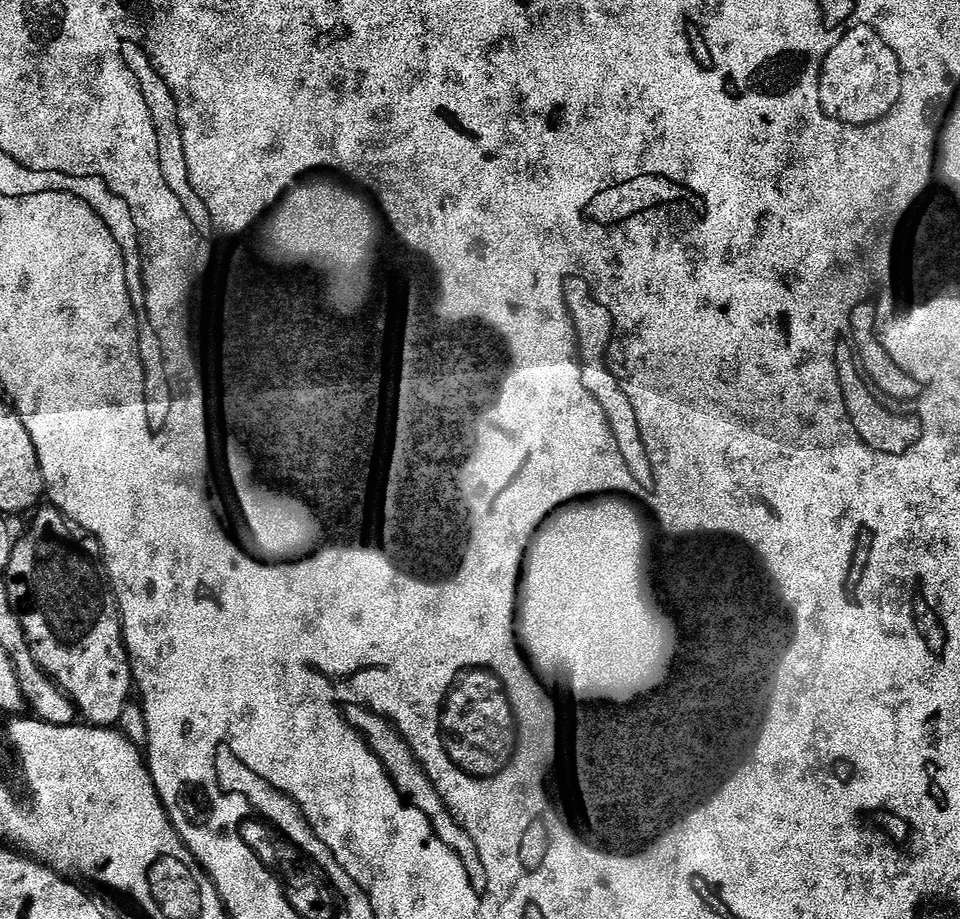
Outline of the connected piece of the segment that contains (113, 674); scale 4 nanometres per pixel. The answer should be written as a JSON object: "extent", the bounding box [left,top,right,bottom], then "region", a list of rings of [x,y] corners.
{"extent":[6,507,134,728],"region":[[[44,507],[31,517],[28,533],[17,539],[14,554],[10,554],[6,569],[10,602],[20,613],[30,654],[34,654],[40,669],[63,690],[65,696],[72,699],[77,713],[89,725],[111,728],[119,725],[122,710],[130,703],[131,696],[128,695],[134,692],[132,663],[128,661],[128,648],[124,644],[120,606],[108,579],[100,541],[66,519],[57,508]]]}

